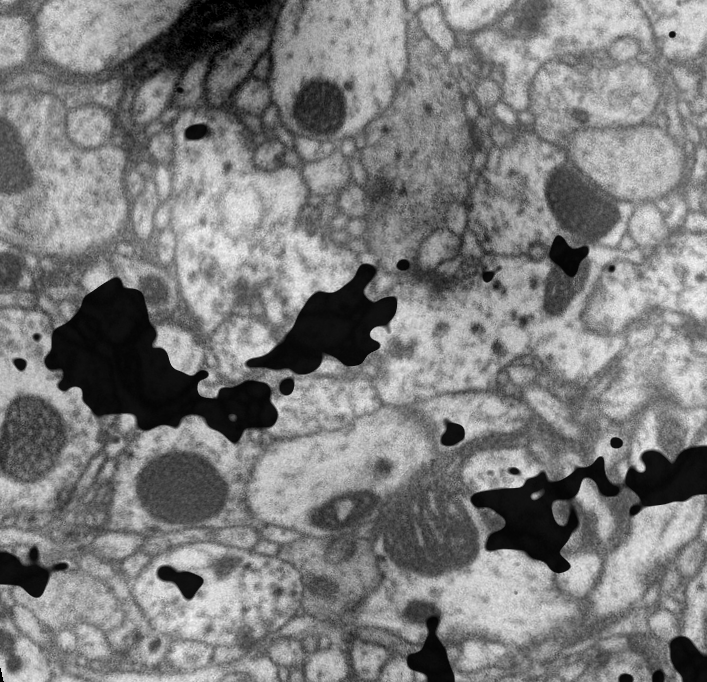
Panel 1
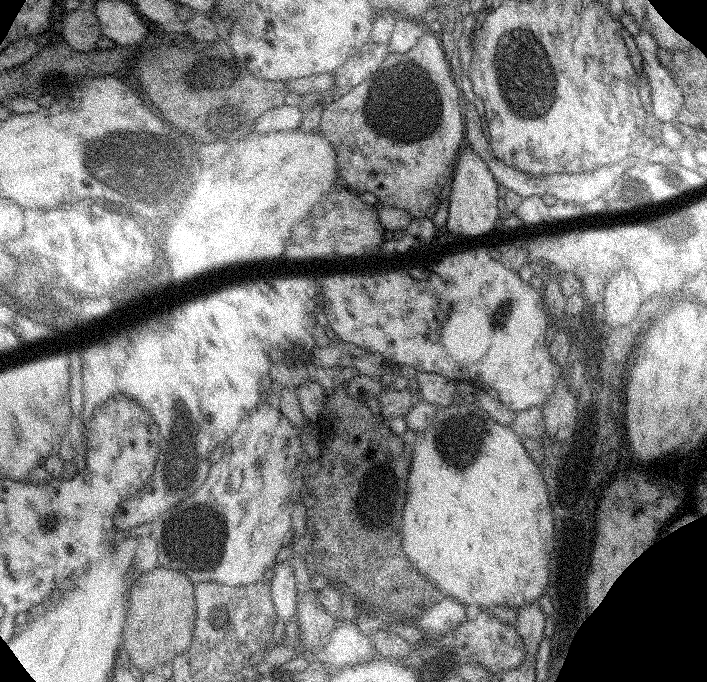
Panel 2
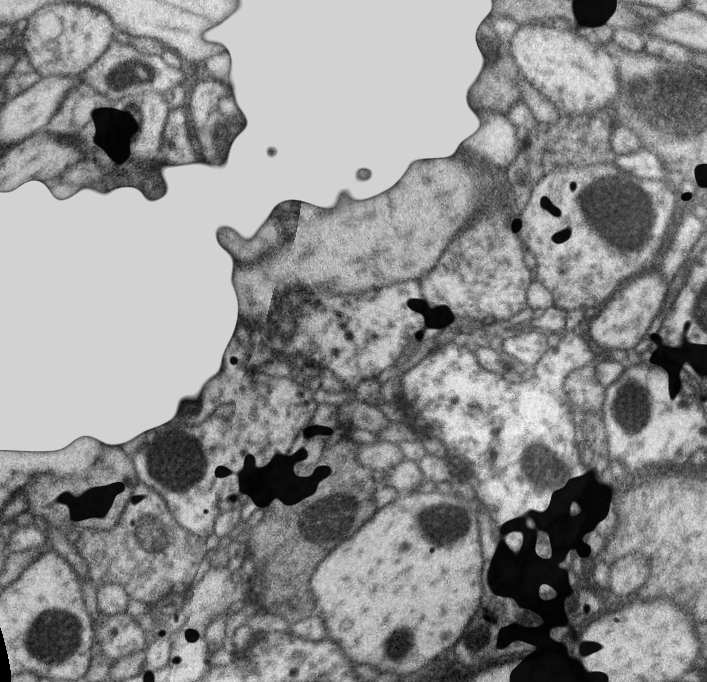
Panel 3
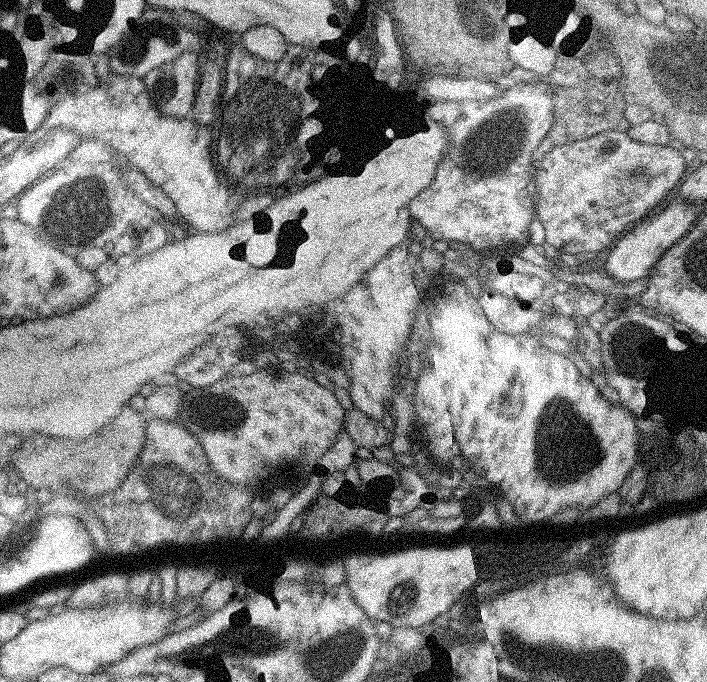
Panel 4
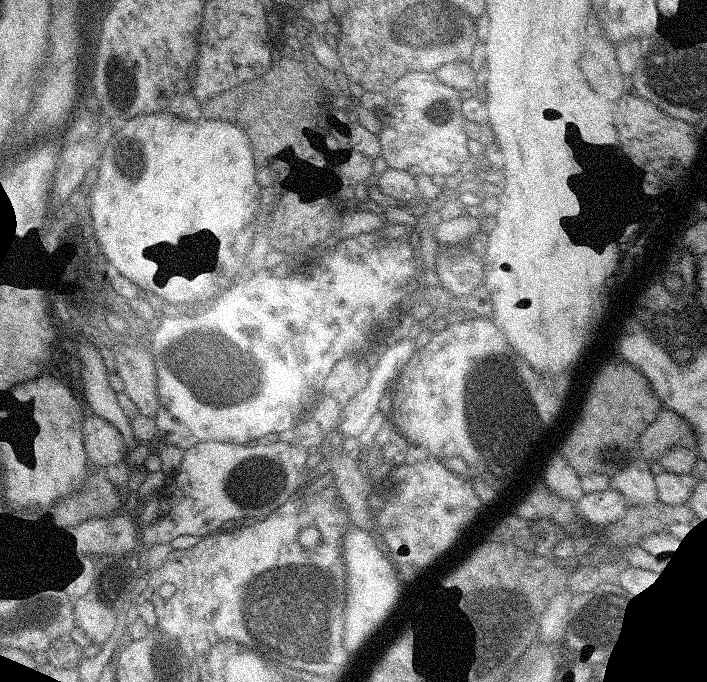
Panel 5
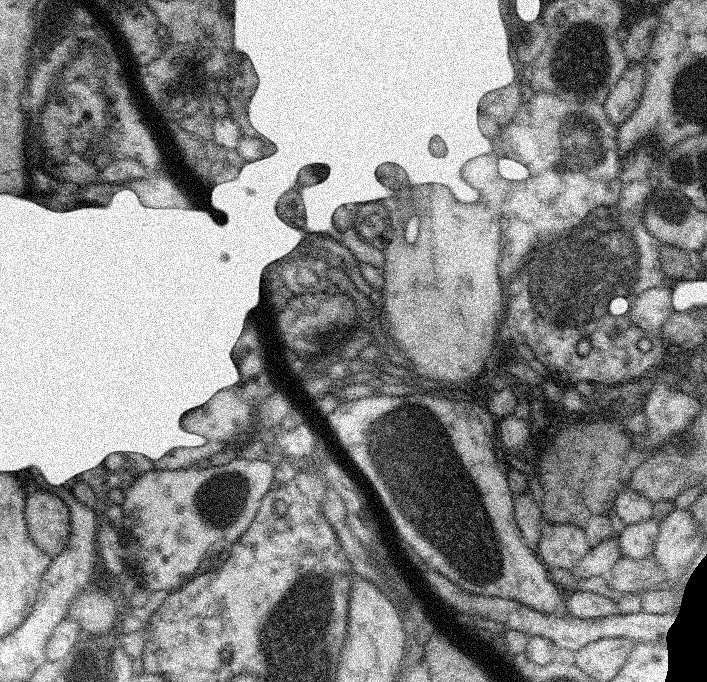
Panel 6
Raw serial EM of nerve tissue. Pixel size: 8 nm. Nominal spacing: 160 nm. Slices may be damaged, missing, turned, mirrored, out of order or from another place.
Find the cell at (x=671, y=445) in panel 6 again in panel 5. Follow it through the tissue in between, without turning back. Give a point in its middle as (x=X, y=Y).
(x=670, y=429)

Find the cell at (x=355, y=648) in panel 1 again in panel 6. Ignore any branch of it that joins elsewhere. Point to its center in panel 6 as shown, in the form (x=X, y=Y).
(x=636, y=540)

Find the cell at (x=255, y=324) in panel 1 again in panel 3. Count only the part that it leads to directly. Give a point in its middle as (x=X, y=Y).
(x=526, y=347)

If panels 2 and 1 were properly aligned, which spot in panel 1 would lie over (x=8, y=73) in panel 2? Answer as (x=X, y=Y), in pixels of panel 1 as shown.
(x=489, y=681)

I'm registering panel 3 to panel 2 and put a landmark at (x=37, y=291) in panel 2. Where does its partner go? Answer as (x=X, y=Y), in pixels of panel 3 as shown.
(x=210, y=132)

